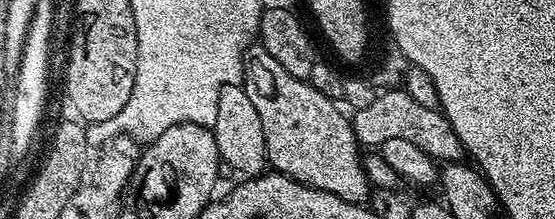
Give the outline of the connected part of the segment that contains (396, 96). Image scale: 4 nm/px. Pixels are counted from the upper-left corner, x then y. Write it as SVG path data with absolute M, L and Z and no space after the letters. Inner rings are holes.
M403 90L381 91L373 96L376 97L373 100L371 97L350 116L352 129L361 145L381 146L390 138L404 138L421 150L426 150L426 154L430 154L437 162L456 162L465 155L458 134L454 134L454 126L450 126L450 122L439 108L421 106Z

